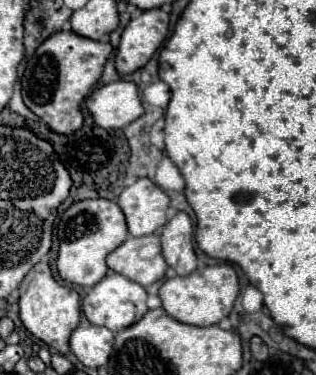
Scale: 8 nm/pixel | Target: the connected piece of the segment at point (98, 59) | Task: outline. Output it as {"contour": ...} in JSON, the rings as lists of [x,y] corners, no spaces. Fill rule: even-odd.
{"contour":[[[58,31],[48,37],[36,53],[30,57],[24,77],[22,77],[22,97],[26,107],[46,121],[56,133],[72,133],[82,127],[80,105],[90,93],[92,85],[98,83],[104,63],[112,55],[112,45],[102,41],[92,41],[88,37],[76,35],[74,31]]]}

